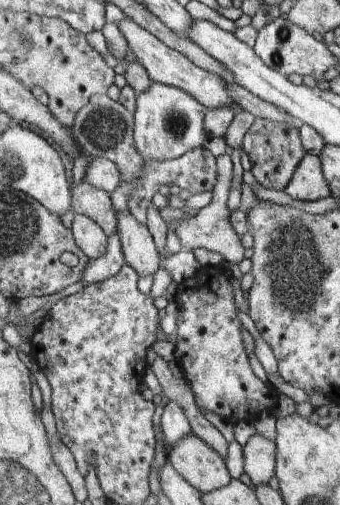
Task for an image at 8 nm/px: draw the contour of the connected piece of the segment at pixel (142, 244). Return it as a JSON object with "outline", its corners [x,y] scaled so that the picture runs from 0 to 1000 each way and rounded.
{"outline":[[[350,418],[341,432],[344,461],[371,523],[382,523],[415,547],[456,539],[468,527],[468,497],[435,448],[415,442],[382,418]]]}

